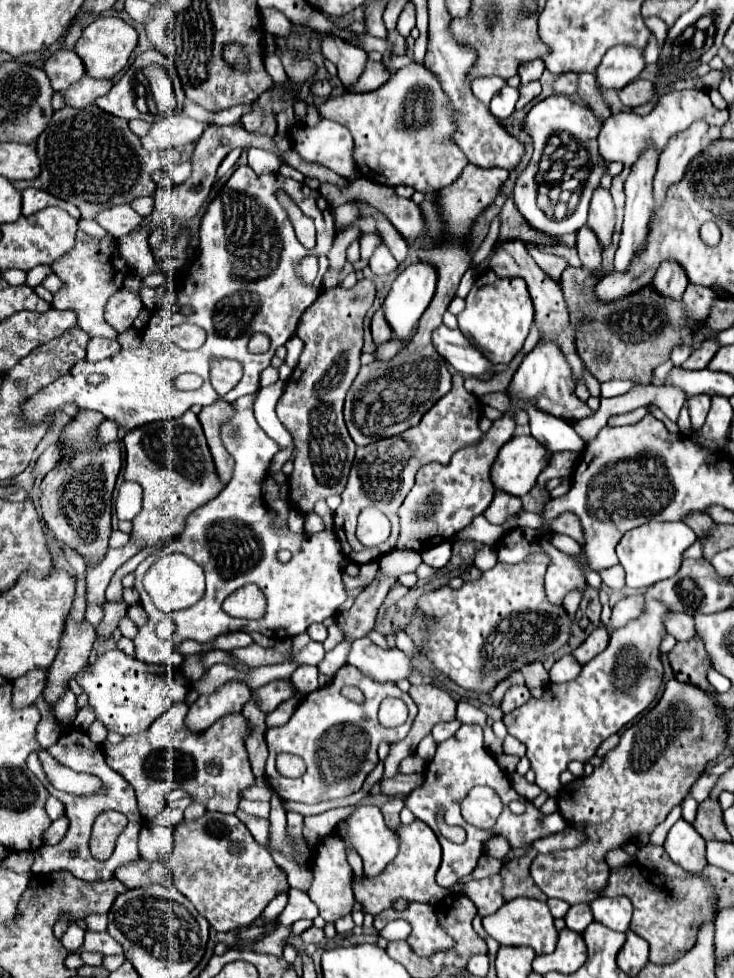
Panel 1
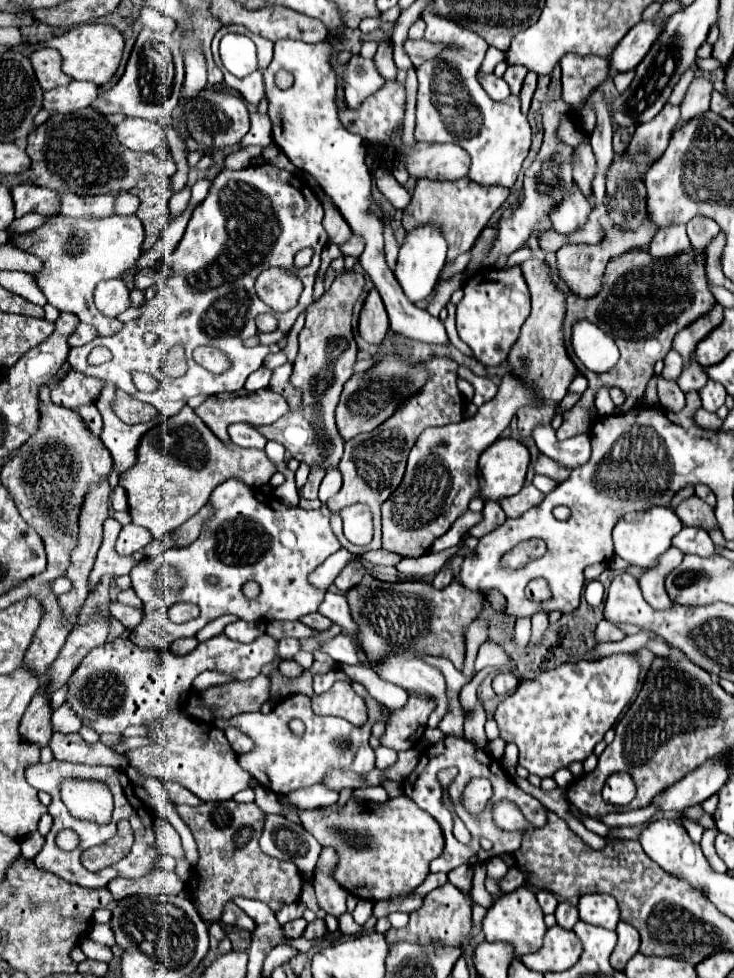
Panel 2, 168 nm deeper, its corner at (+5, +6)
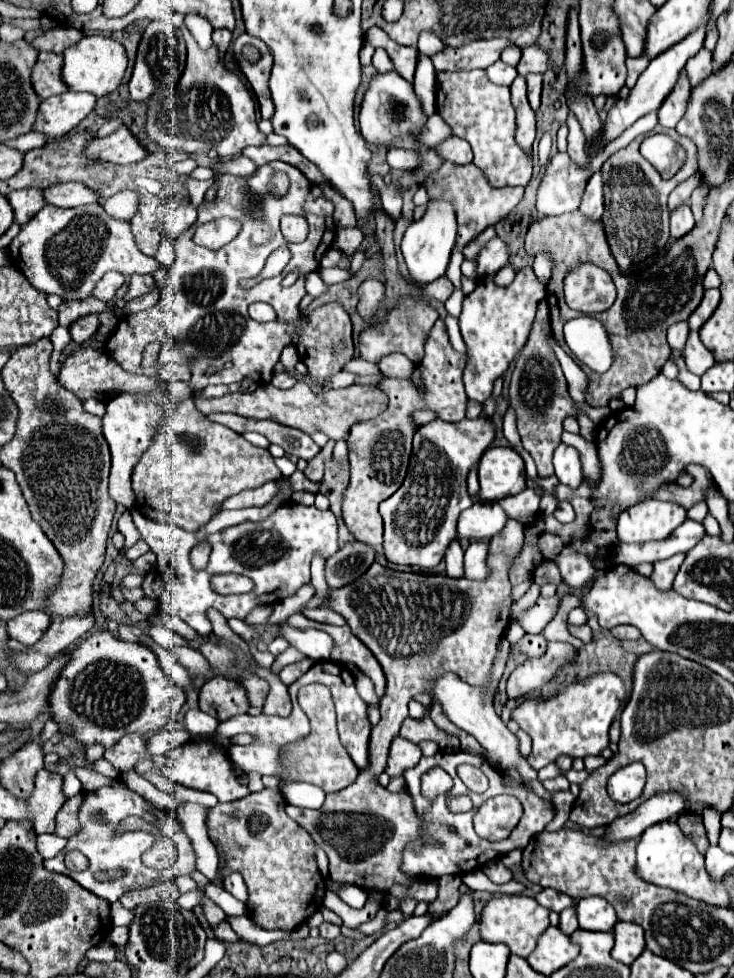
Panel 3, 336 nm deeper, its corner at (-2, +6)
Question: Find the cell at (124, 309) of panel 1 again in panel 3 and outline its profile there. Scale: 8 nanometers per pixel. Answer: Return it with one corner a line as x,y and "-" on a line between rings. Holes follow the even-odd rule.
116,271
106,273
106,275
98,281
98,285
96,285
96,289
94,289
94,295
96,295
100,301
110,303
110,301
114,299
116,291
124,285
124,279
126,279
126,277
124,277
122,273
116,273

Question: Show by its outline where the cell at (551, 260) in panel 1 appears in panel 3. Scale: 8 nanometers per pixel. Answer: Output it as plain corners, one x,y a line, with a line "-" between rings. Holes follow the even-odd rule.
506,265
504,269
500,269
500,271
494,275
494,281
496,281
498,285
506,287
506,285
510,285
510,283
512,283
514,275
516,275
516,269
514,269
512,265

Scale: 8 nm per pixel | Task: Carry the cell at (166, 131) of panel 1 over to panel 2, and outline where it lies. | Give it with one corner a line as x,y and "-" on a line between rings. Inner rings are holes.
125,117
115,127
115,133
121,145
141,153
151,153
165,141
163,129
155,121
147,121
147,119

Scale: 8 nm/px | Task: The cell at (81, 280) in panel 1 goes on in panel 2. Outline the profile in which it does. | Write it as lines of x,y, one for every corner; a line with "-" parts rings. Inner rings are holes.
53,215
47,219
45,225
17,235
13,247
23,249
41,259
43,269
35,273
35,281
47,301
57,307
59,311
69,311
79,317
81,323
89,323
97,329
99,335
113,335
117,333
123,323
113,317
105,317
93,303
93,289
103,279
119,277
123,271
133,267
133,263
141,255
143,243
143,225
135,215
129,217
65,217

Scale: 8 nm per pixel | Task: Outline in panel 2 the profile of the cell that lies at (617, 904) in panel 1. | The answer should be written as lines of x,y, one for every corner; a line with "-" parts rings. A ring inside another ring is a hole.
583,895
577,903
579,919
589,925
615,929
619,923
617,901
609,895

